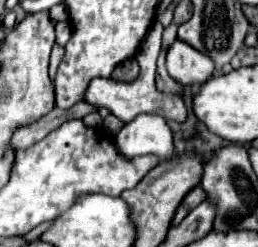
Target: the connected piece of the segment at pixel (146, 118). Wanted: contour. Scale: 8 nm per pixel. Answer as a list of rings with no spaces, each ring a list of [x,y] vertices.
[[[139,114],[115,136],[119,150],[127,158],[157,154],[161,160],[173,156],[173,134],[165,118],[157,114]]]

